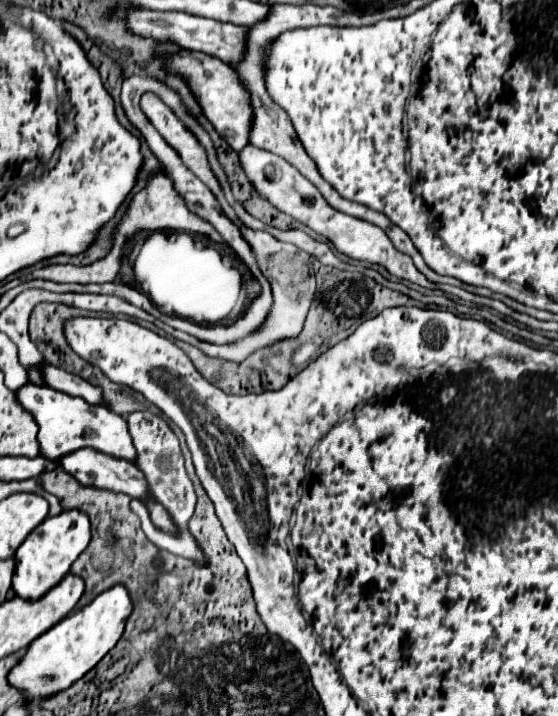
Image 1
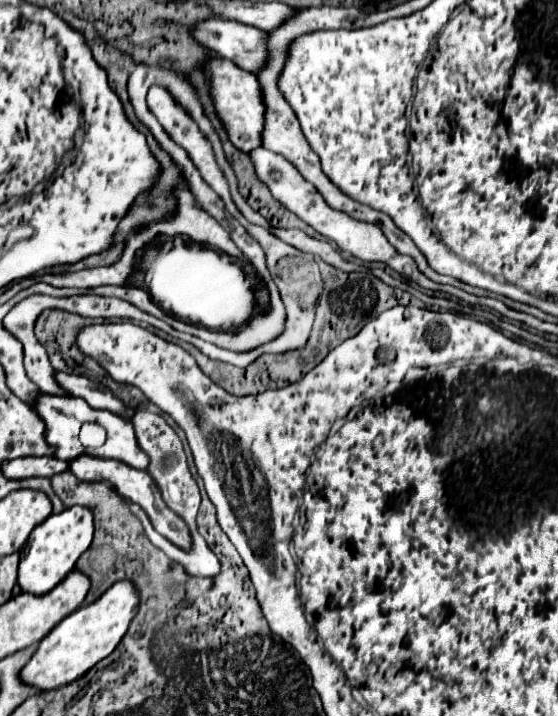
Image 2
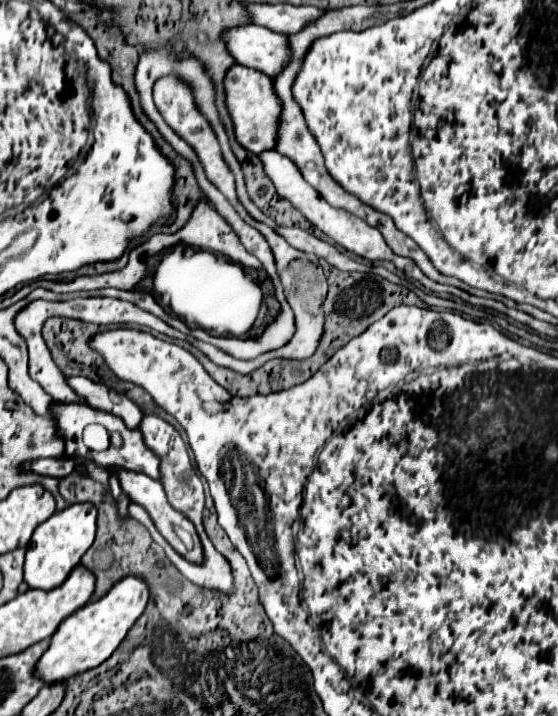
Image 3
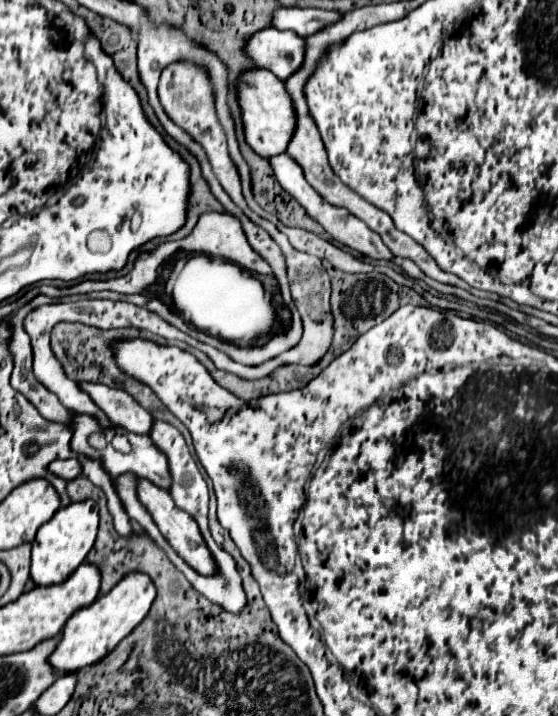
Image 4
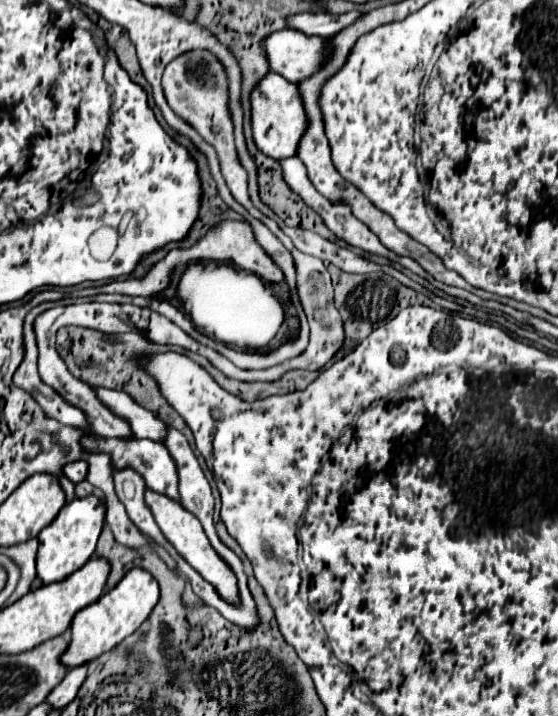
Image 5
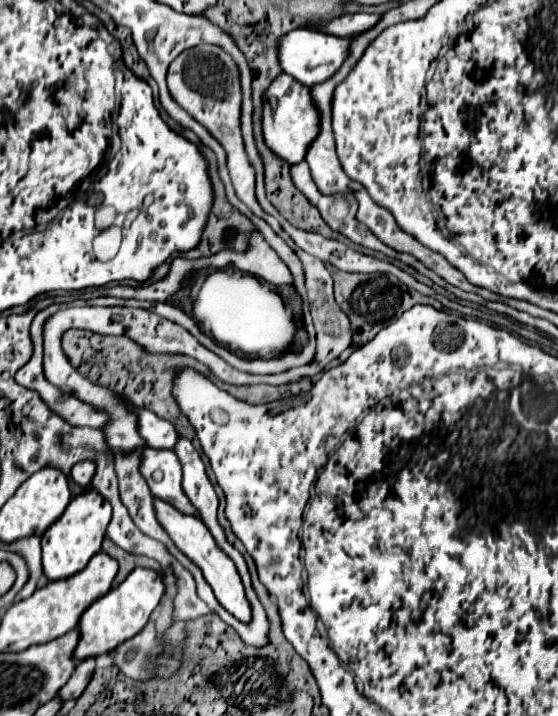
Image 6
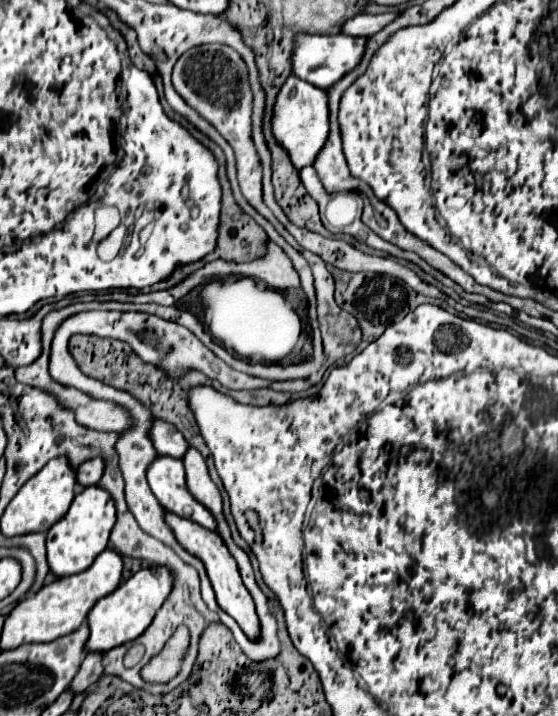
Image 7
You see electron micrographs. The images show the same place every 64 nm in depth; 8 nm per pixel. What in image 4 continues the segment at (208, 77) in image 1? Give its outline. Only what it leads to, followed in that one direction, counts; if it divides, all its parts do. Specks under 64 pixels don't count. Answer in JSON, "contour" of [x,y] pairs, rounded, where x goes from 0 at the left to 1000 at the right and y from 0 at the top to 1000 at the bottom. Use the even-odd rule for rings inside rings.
{"contour":[[[448,98],[427,115],[434,168],[441,182],[441,198],[452,209],[473,221],[509,215],[516,209],[516,196],[523,196],[523,179],[530,179],[530,154],[509,123],[509,115],[498,106],[487,106],[480,98]]]}

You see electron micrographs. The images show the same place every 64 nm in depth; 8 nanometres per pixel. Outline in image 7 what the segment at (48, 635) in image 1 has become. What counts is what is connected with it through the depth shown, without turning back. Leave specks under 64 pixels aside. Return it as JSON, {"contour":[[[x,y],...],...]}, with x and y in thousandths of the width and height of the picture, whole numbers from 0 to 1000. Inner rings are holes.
{"contour":[[[297,791],[254,793],[237,807],[229,807],[222,816],[215,816],[201,830],[183,835],[179,844],[172,844],[161,852],[158,858],[161,891],[158,891],[154,908],[194,911],[215,899],[226,899],[254,888],[254,883],[269,874],[280,855],[290,849],[294,838],[308,827],[308,816],[312,816],[312,804],[308,804],[308,796]]]}

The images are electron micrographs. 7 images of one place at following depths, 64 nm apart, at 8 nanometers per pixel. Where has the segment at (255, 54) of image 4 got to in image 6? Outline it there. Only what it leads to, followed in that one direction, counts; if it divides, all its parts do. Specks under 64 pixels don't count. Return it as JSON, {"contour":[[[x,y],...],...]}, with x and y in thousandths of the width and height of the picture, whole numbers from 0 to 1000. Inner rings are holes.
{"contour":[[[548,39],[523,42],[523,45],[516,45],[513,50],[502,53],[502,67],[498,67],[502,92],[513,103],[527,106],[530,112],[538,112],[548,120],[573,117],[573,112],[584,115],[620,87],[624,75],[627,75],[627,59],[631,59],[627,53],[609,53],[609,50],[563,45],[563,42],[548,42]]]}

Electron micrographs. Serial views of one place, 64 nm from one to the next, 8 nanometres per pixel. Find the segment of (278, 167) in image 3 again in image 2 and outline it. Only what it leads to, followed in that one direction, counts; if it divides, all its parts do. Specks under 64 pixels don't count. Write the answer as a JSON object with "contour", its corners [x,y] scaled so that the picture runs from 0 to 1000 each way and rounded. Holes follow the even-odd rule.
{"contour":[[[459,207],[448,212],[448,221],[459,232],[459,243],[462,249],[484,263],[487,274],[495,279],[502,279],[520,296],[527,296],[534,304],[541,304],[548,313],[556,313],[566,324],[573,324],[577,330],[599,335],[606,341],[609,349],[616,352],[627,352],[631,358],[652,363],[652,366],[692,366],[699,374],[706,374],[710,380],[717,380],[720,385],[728,385],[731,391],[742,391],[749,394],[756,402],[771,402],[771,405],[789,405],[789,408],[803,408],[810,413],[821,413],[828,419],[828,405],[824,402],[814,402],[814,399],[792,399],[792,397],[781,397],[774,391],[767,391],[746,372],[746,366],[735,360],[735,358],[724,358],[724,355],[713,355],[699,338],[685,330],[685,321],[674,316],[674,313],[659,313],[659,310],[645,310],[645,307],[634,307],[627,304],[620,296],[609,296],[609,293],[599,293],[591,291],[581,277],[573,274],[573,268],[566,263],[559,263],[556,254],[548,254],[538,240],[516,226],[509,223],[509,218],[502,215],[491,215],[477,207]]]}

